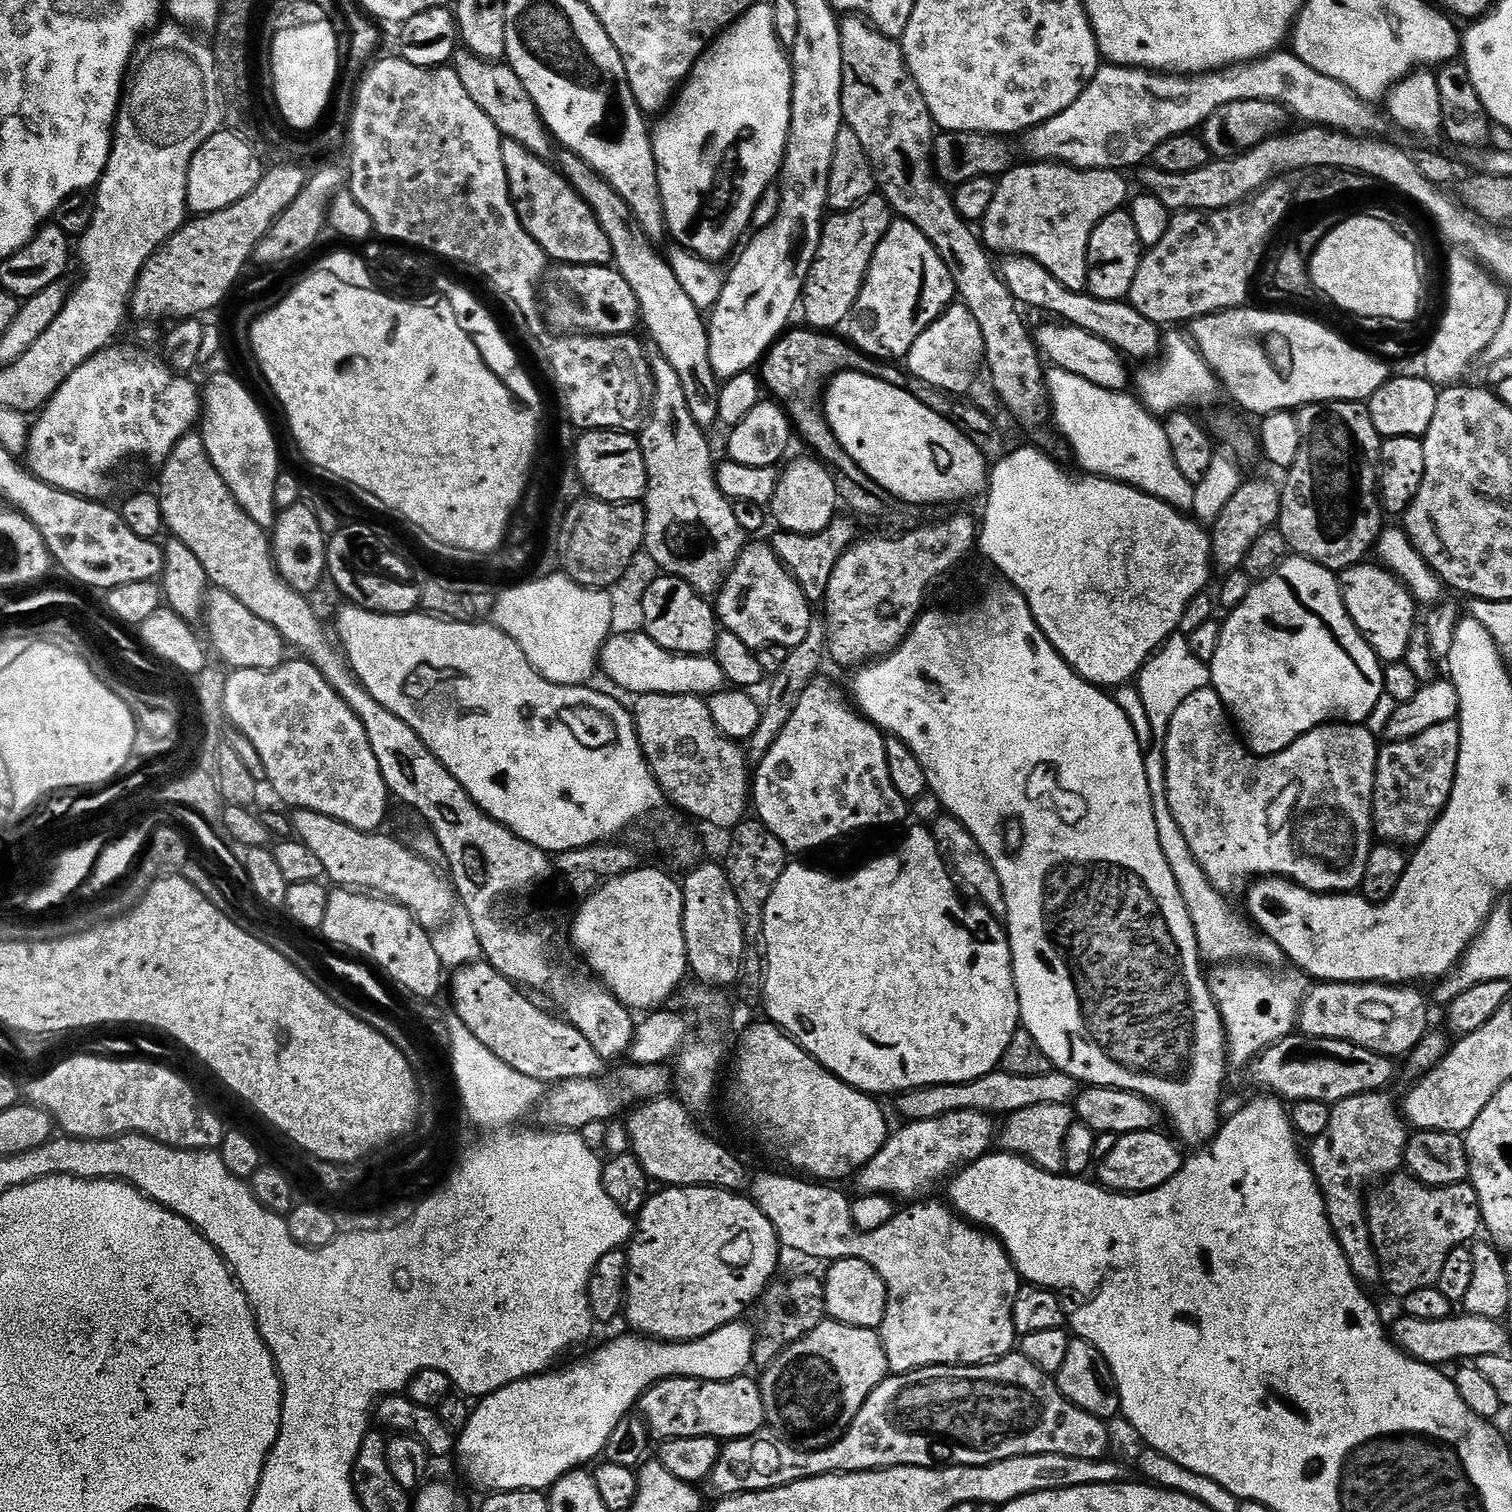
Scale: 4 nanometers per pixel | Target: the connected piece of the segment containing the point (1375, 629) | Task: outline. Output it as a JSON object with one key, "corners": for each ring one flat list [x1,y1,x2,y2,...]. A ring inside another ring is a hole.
{"corners":[[1361,562,1339,573,1340,593,1354,626,1358,626,1376,657,1385,665,1398,664,1403,661,1410,634,1418,624,1418,602,1408,587,1387,568,1368,563]]}

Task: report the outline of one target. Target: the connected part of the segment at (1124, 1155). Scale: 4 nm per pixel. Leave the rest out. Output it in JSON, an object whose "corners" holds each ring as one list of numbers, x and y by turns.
{"corners":[[1160,1130,1151,1132,1131,1132,1117,1139,1114,1150,1106,1154,1095,1165,1095,1179,1100,1187,1107,1188,1110,1192,1149,1192,1158,1186,1162,1186,1184,1165,1186,1159,1181,1145,1171,1135,1163,1136]]}

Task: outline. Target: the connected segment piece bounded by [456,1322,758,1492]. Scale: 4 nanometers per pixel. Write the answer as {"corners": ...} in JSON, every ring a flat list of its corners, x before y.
{"corners":[[733,1322,706,1334,697,1340,686,1340,683,1342,669,1342,666,1340,654,1340,639,1334,627,1334,620,1336,617,1340,612,1340,609,1344,604,1344,597,1350,593,1356,588,1356,585,1360,580,1360,577,1364,569,1366,565,1372,556,1372,552,1370,547,1373,540,1373,537,1376,528,1376,526,1379,520,1379,518,1382,507,1384,499,1388,498,1391,490,1393,483,1397,472,1411,471,1418,467,1420,466,1426,458,1434,456,1440,456,1457,463,1474,476,1486,484,1489,484,1492,513,1492,518,1489,530,1489,532,1491,547,1491,553,1484,558,1483,568,1472,574,1472,591,1465,597,1458,603,1457,606,1442,610,1442,610,1434,622,1422,622,1418,629,1415,637,1407,640,1396,650,1386,654,1386,659,1380,669,1380,671,1376,687,1376,694,1380,733,1380,739,1376,745,1375,749,1371,748,1367,753,1367,754,1357,756,1355,757,1333,752,1333,752,1328,745,1322]]}

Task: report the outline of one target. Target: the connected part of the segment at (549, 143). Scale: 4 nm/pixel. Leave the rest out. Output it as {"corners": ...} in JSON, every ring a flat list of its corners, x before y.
{"corners":[[460,50,454,57,454,67,470,98,474,98,474,103,486,113,486,118,490,118,490,122,498,126,504,140,518,142,518,146,530,150,530,154,534,154,539,160,549,159,552,148,554,149,553,137,544,127,544,119,538,114,526,86,522,86,522,78,518,78,518,74,514,74,507,63,489,62,470,51]]}

